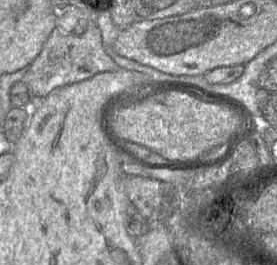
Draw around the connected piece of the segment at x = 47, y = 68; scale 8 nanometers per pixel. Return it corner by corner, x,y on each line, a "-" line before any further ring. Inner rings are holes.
92,22
80,35
66,34
55,27
40,54
28,66
22,81
29,88
33,98
41,100
56,88
89,79
98,73
118,69
120,67
106,51
100,29

